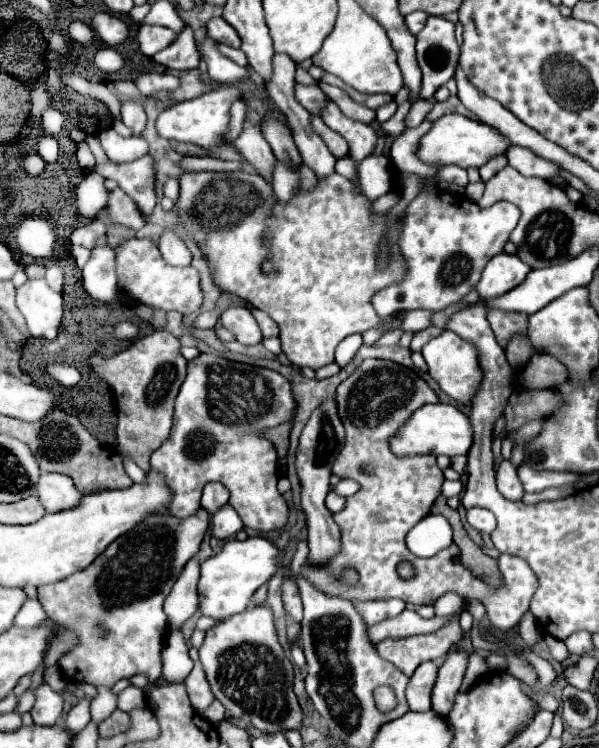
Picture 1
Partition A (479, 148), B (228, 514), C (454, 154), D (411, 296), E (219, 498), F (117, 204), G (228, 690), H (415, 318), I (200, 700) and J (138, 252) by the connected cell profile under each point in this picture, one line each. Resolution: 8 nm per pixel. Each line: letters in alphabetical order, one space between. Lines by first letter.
A C
B
D
E
F
G
H
I
J

